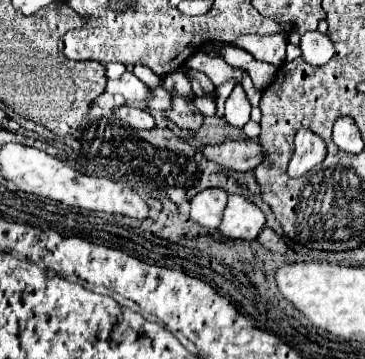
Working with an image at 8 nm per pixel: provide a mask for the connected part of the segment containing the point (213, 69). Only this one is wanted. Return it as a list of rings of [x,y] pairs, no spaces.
[[[194,53],[194,55],[186,61],[186,65],[192,67],[192,69],[198,69],[198,71],[202,71],[202,73],[206,73],[216,87],[222,85],[222,83],[226,83],[226,81],[238,83],[238,79],[242,79],[242,75],[246,75],[244,71],[230,67],[222,57],[218,57],[218,55],[208,55],[208,53]]]

